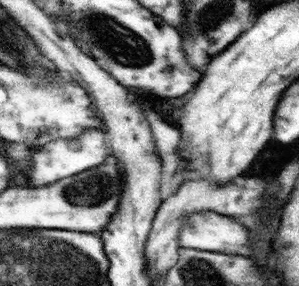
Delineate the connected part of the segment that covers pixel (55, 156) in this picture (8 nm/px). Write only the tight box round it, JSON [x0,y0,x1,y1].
[28,129,109,187]

